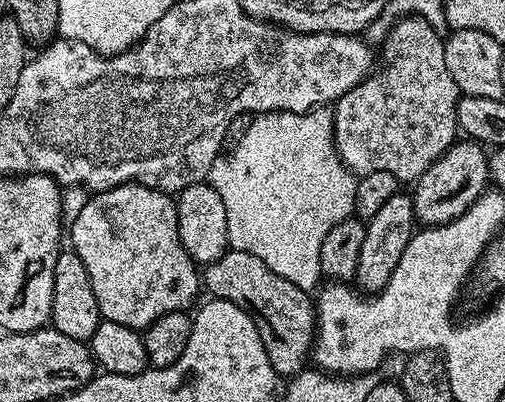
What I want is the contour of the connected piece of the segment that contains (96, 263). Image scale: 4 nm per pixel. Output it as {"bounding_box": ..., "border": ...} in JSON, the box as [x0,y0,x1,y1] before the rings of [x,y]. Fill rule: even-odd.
{"bounding_box":[70,184,202,330],"border":[[[120,184],[92,194],[70,232],[71,247],[86,265],[103,319],[147,330],[162,314],[183,312],[197,303],[202,276],[182,246],[176,201],[169,193],[145,184]]]}

